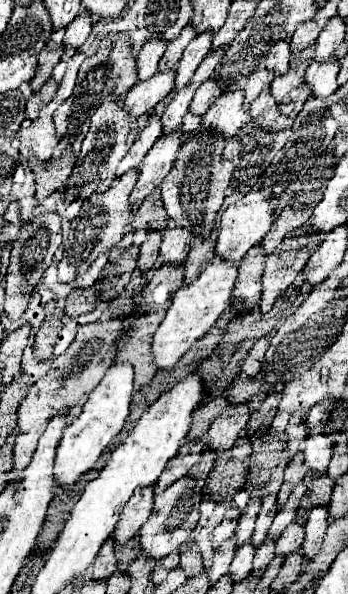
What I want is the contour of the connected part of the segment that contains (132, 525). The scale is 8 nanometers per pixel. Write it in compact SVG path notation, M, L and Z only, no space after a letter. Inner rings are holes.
M155 484L135 490L135 494L131 496L131 502L127 502L127 506L123 508L119 526L115 526L115 532L113 532L115 544L127 544L147 522L153 510L153 494L155 494Z

